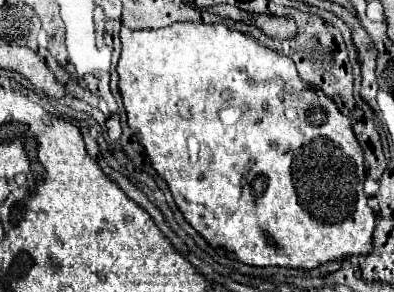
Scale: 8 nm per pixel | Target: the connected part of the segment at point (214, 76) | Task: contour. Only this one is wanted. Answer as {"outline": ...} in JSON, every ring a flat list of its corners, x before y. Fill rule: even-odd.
{"outline":[[181,22,155,30,121,28,121,58,117,72,129,128,145,148,155,172,167,182,183,218,207,240,211,248,223,248,231,258,249,266,285,266,299,270,313,270,325,262,341,260,347,256,371,254,375,214,367,204,367,196,363,194,365,160,363,150,351,130,351,120,341,116,331,98,323,96,299,78,291,58,275,54,273,50,257,44,251,36,239,34,225,24]]}

